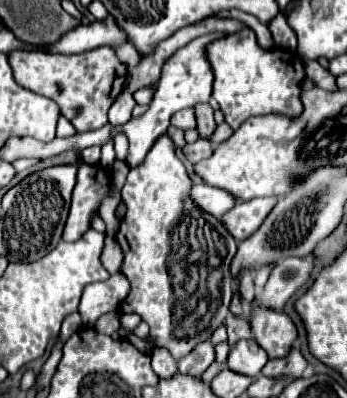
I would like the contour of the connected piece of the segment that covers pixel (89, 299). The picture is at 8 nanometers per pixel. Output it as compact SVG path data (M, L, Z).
M114 274L104 282L94 282L84 288L78 312L82 316L82 328L92 328L96 320L120 306L128 296L130 284L122 274Z

